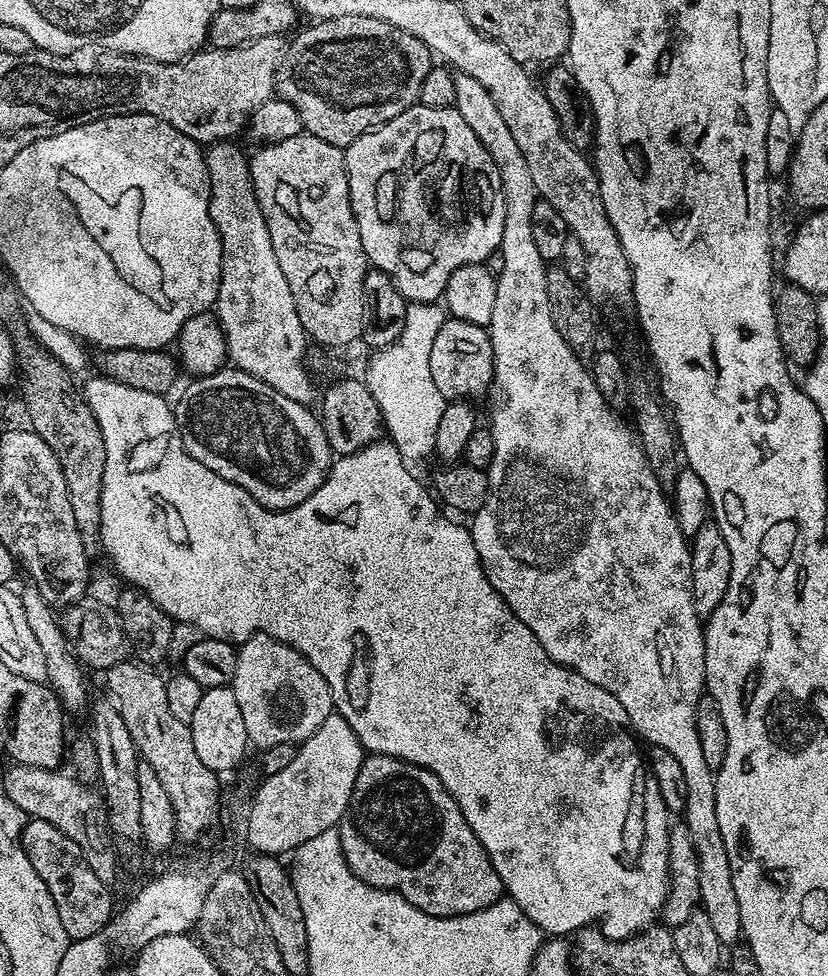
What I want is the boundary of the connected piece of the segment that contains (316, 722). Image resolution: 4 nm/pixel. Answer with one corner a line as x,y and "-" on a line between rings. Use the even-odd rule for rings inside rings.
257,632
239,645
236,657
238,670
234,670
234,682
230,687
242,710
248,739
253,745
257,744
257,749
283,744
299,746
334,710
326,678
290,645

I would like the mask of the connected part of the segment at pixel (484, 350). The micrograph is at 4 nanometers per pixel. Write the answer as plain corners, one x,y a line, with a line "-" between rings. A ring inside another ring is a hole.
445,319
430,351
430,373
446,401
468,400
489,391
494,381
494,350
487,327

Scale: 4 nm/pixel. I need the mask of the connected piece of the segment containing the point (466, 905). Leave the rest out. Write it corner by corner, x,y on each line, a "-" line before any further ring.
365,755
362,766
358,770
358,778
354,782
354,790
348,808
344,811
344,817
341,818
338,825
338,831
342,854
346,858
350,870
359,880
366,882
372,888
385,888
391,892
400,892
402,898
406,898
406,902
410,902
415,908
431,916
470,914
491,904
498,903
505,895
504,883
502,878
498,878
498,870
494,870
482,842
478,842
474,830
470,830
466,818
462,818
462,810
458,810
458,802
454,802
454,798
446,790
446,786
442,786
442,782
433,772
417,764
407,764
404,760
399,760
393,756

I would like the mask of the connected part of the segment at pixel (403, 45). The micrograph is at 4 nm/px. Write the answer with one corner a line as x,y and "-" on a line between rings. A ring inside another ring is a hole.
343,16
309,25
305,32
297,31
291,37
293,40
288,53
279,57
275,90
279,99
290,102
290,106
298,110
307,135
317,136
337,146
347,146
362,134
398,118
398,114
419,101
422,82
426,82
426,74
430,74
434,66
433,53
421,40
369,16

